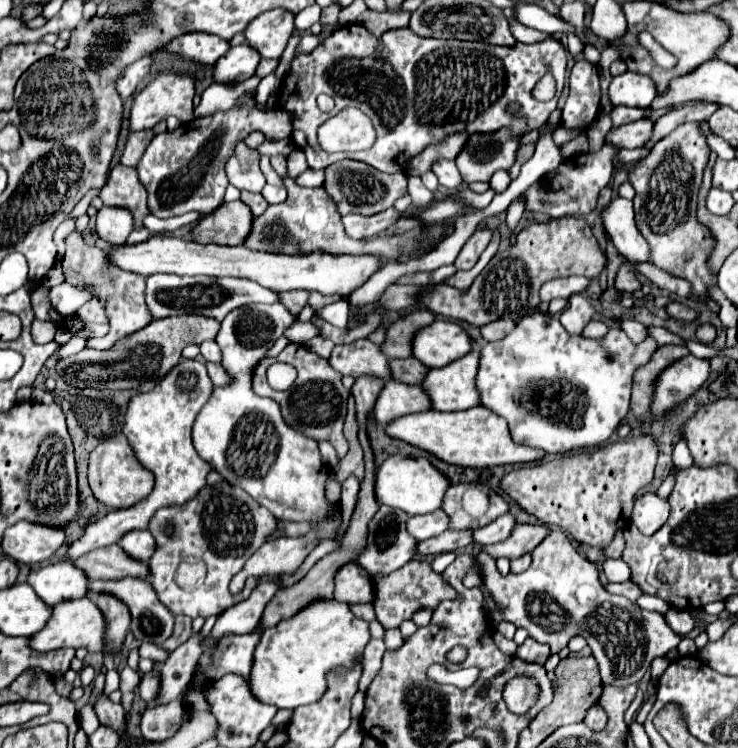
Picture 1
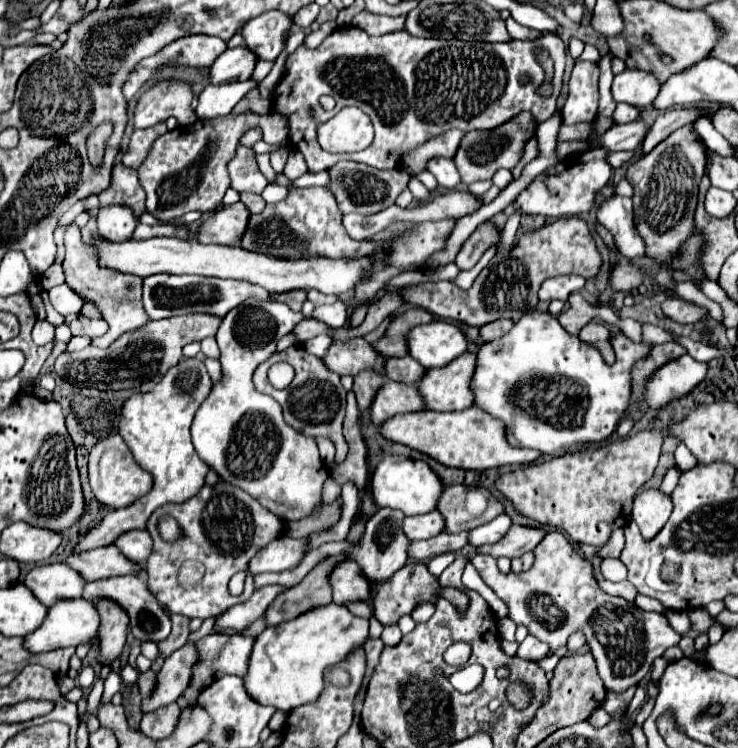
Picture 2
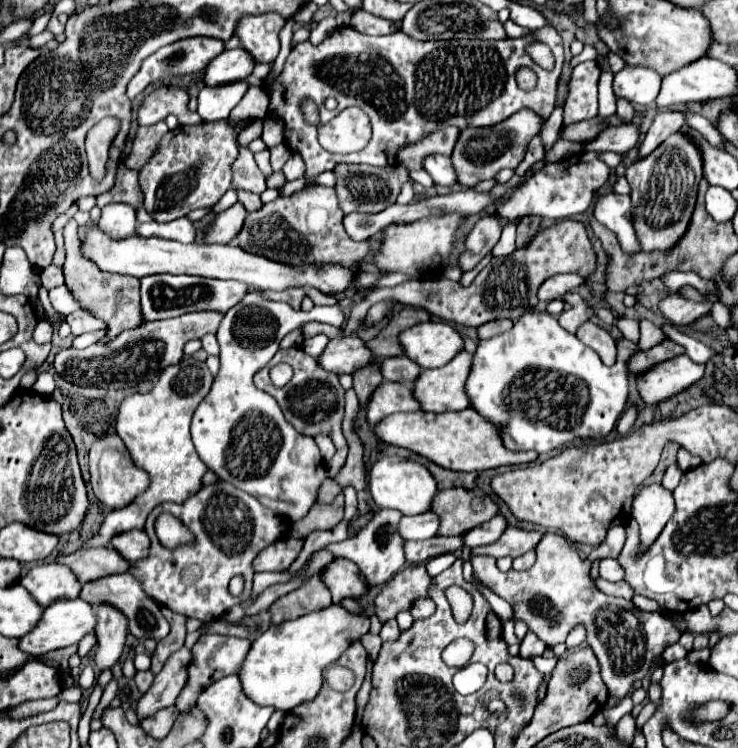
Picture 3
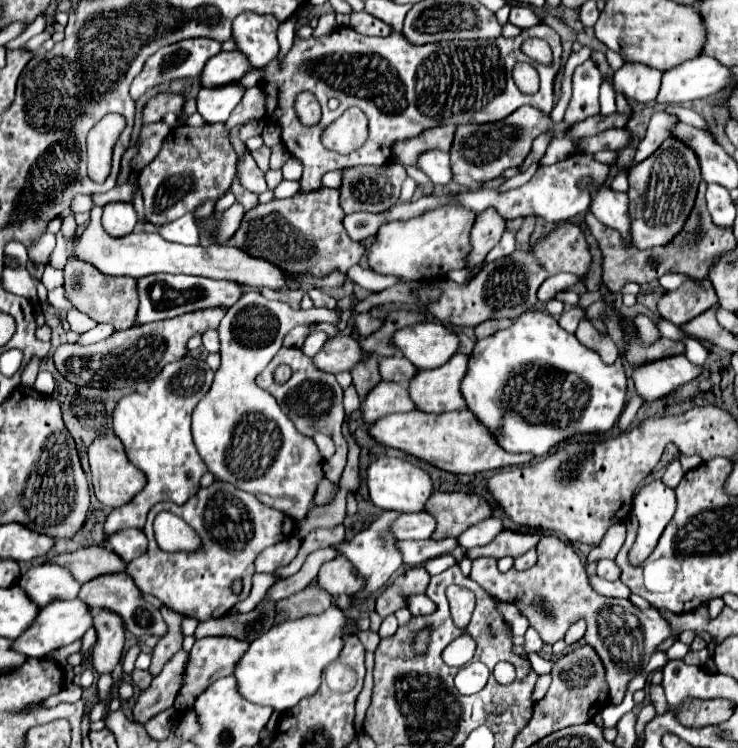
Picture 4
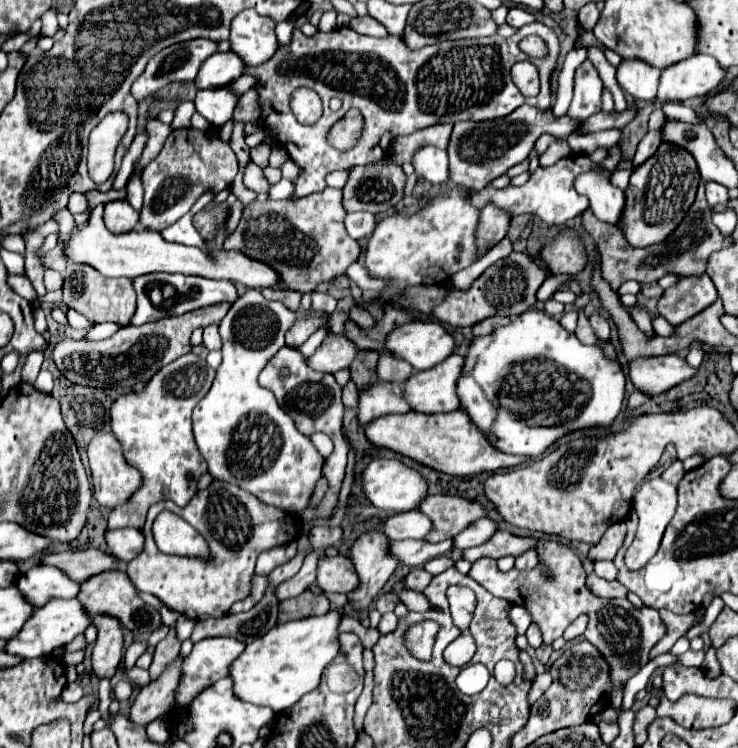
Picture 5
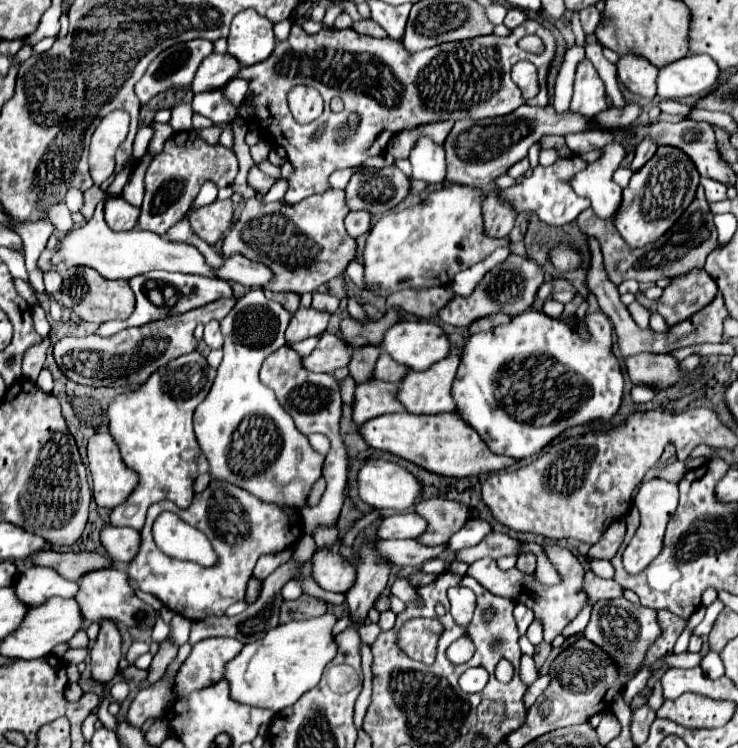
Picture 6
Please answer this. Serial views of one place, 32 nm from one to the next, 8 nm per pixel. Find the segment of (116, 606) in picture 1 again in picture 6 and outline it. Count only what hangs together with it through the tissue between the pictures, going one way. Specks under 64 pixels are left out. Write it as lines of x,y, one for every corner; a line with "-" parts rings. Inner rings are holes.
100,622
100,634
96,644
90,650
90,658
92,658
92,668
90,668
90,678
102,684
108,684
116,672
118,672
118,662
120,662
120,646
122,646
122,638
120,632
116,628
114,622

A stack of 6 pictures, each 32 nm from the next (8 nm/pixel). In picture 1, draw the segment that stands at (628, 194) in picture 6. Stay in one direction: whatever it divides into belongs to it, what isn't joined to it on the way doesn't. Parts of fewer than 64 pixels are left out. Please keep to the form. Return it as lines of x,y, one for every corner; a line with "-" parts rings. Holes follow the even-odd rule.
688,122
656,142
650,154
628,170
628,180
636,190
636,226
650,244
652,262
668,274
688,280
700,296
708,296
706,286
716,282
706,264
714,240
710,238
710,230
700,228
696,220
696,198
708,156
710,148
698,130
698,122

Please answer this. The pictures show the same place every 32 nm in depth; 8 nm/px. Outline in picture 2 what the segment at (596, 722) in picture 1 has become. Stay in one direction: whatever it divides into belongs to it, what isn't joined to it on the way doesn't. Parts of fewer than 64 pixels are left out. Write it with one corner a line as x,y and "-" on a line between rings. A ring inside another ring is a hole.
596,708
592,714
590,714
590,724
594,726
594,728
602,728
602,726
606,726
608,724
608,720
610,720
610,716
606,714
606,710
604,708

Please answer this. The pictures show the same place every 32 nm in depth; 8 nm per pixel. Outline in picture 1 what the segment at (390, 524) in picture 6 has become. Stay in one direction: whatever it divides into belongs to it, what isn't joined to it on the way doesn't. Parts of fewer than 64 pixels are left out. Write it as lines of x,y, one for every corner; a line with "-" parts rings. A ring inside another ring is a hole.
436,510
430,514
412,516
406,522
406,530
416,540
428,540
428,538
438,536
446,530
446,514
442,510

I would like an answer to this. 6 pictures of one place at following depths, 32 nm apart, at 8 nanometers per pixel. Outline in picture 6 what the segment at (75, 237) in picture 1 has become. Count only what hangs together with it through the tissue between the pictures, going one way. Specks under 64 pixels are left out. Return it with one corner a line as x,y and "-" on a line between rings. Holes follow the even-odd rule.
54,204
54,206
50,206
46,210
46,220
50,220
60,234
68,232
68,228
74,226
74,222
70,218
70,210
66,208
66,204
-
72,266
64,272
60,302
64,308
76,312
82,320
94,322
94,324
128,318
130,312
134,310
134,294
130,292
130,286
126,280
106,280
98,272
82,266
78,268

